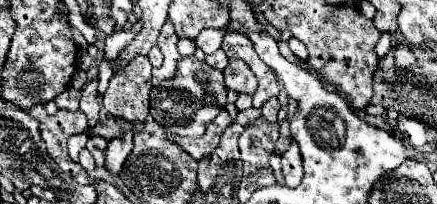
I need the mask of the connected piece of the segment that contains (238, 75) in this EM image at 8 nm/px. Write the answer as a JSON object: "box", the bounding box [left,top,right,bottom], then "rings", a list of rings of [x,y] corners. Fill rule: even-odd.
{"box":[223,58,257,94],"rings":[[[229,58],[229,64],[223,70],[223,74],[225,74],[225,86],[229,90],[233,90],[233,92],[253,94],[257,90],[257,78],[255,78],[255,74],[239,58]]]}

